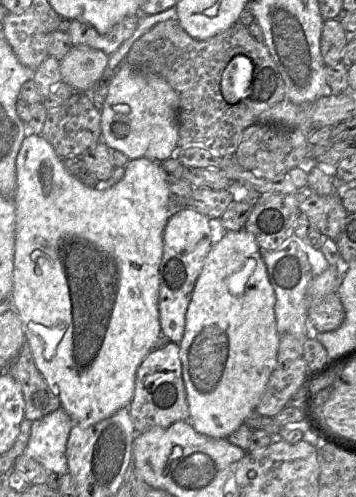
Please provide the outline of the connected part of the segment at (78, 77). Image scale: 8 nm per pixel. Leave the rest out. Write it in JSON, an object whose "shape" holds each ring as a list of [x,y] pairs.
{"shape":[[[81,45],[73,47],[60,61],[62,81],[74,92],[88,93],[102,79],[108,63],[104,52]]]}

